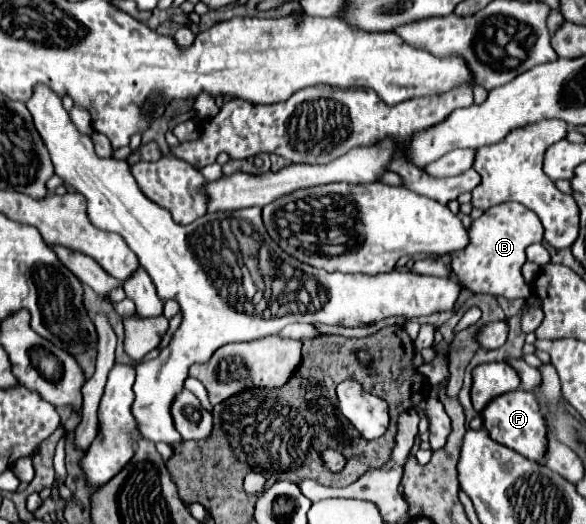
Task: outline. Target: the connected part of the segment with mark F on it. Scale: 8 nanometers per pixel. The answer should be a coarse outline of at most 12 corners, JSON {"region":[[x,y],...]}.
{"region":[[517,388],[485,406],[495,442],[541,462],[545,418]]}

